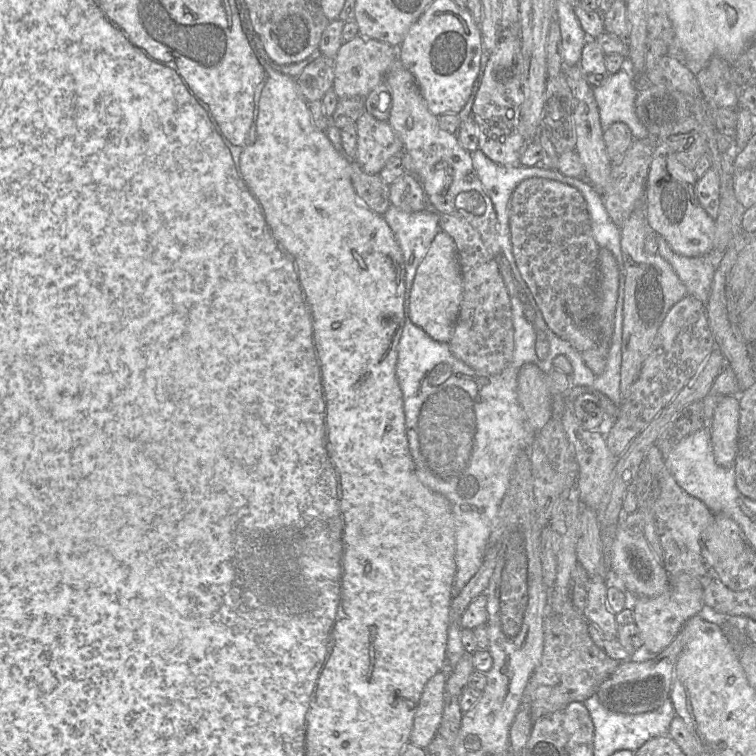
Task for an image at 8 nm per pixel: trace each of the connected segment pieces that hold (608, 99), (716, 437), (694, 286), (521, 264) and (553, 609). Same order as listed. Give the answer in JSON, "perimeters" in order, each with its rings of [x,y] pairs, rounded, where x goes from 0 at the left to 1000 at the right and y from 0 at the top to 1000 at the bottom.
{"perimeters":[[[[831,79],[825,91],[813,98],[806,98],[796,112],[784,115],[798,173],[810,164],[821,161],[832,168],[840,184],[858,180],[858,175],[840,148],[843,114],[839,106],[841,99]]],[[[978,524],[955,525],[939,556],[943,599],[959,619],[971,618],[976,595]]],[[[873,311],[869,313],[870,336],[881,344],[905,374],[909,389],[919,393],[931,403],[940,385],[946,353],[937,339],[907,340],[896,336]]],[[[722,235],[689,239],[673,269],[676,321],[683,351],[700,380],[720,423],[741,447],[751,451],[770,471],[776,485],[791,499],[802,484],[806,456],[792,431],[795,401],[792,327],[786,317],[780,286],[770,257],[759,247]]],[[[753,778],[739,779],[726,790],[718,829],[718,864],[690,923],[690,931],[700,937],[704,955],[739,940],[757,929],[770,930],[786,921],[792,906],[820,880],[821,874],[807,870],[795,857],[786,852],[778,836],[779,825],[772,812],[763,808],[758,802],[753,790]]]]}

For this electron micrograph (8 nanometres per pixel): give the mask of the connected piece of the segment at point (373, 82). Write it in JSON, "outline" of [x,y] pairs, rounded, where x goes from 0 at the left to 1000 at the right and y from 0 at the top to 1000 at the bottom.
{"outline":[[[471,48],[463,54],[454,56],[442,77],[439,118],[447,130],[481,130],[504,108],[509,107],[512,97],[525,78],[525,63],[501,53]]]}

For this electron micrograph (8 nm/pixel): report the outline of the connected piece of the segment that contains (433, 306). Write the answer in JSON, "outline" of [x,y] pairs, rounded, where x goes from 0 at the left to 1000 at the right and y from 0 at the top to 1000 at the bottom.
{"outline":[[[587,306],[578,308],[552,354],[540,396],[540,417],[571,448],[594,454],[601,440],[612,388],[610,353],[599,316]]]}

